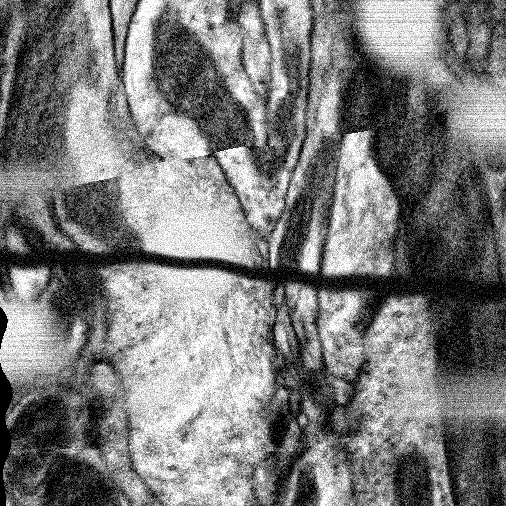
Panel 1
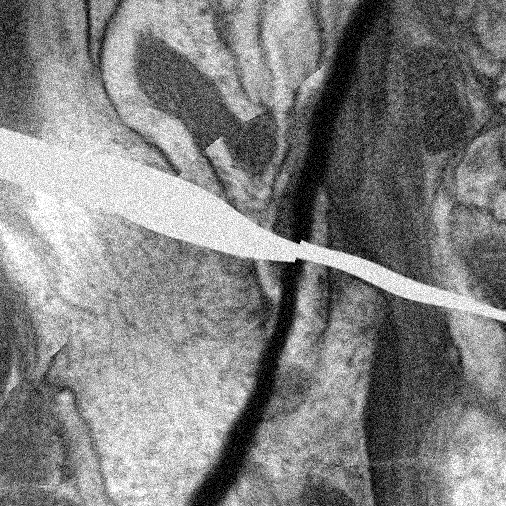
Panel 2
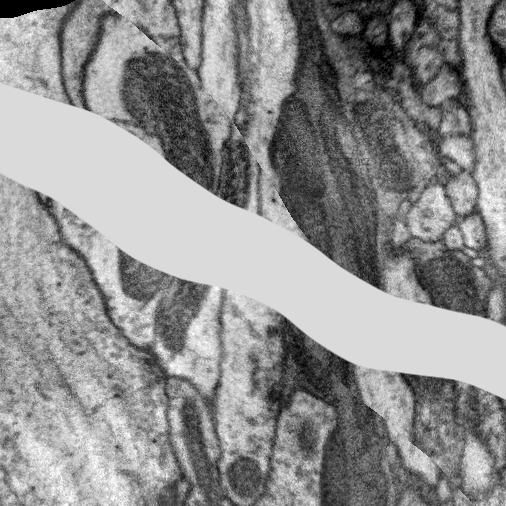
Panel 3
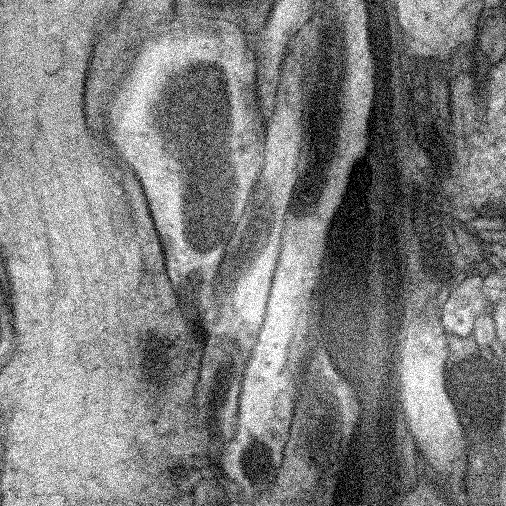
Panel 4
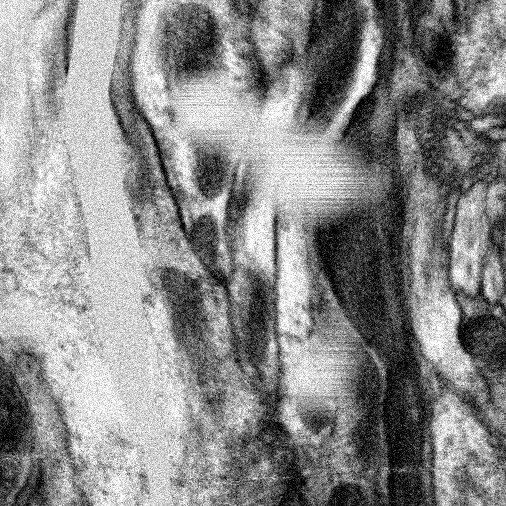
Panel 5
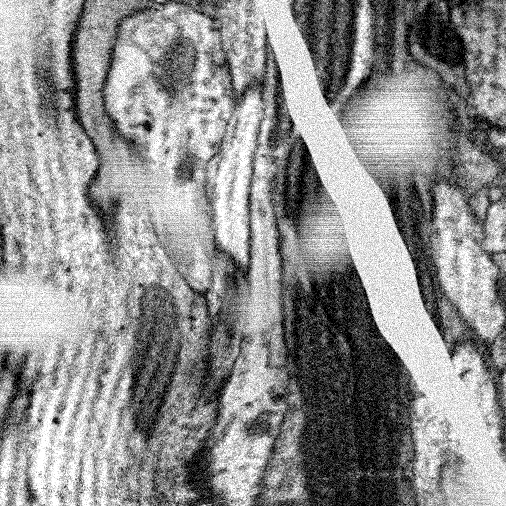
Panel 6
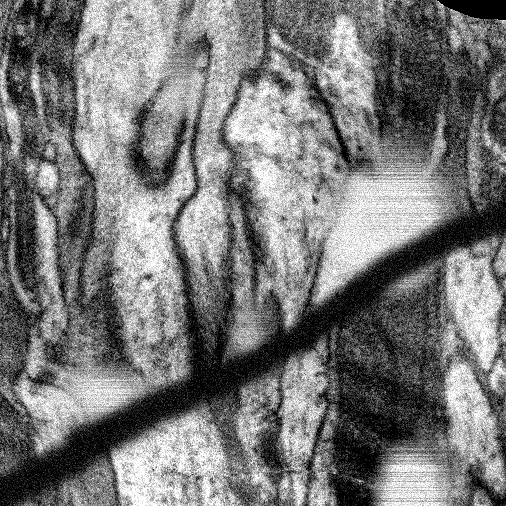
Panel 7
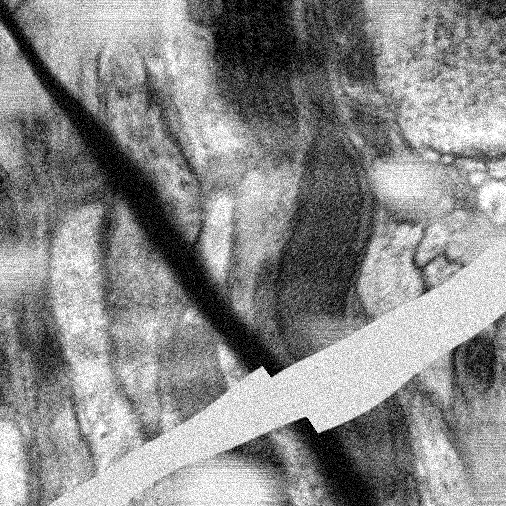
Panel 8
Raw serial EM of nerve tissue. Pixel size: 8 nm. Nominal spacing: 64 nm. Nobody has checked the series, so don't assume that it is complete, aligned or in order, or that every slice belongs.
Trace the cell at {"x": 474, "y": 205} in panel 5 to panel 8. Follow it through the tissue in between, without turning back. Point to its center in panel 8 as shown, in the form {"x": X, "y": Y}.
{"x": 433, "y": 242}

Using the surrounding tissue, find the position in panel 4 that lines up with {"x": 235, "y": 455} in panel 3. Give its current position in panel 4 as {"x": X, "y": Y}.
{"x": 251, "y": 439}

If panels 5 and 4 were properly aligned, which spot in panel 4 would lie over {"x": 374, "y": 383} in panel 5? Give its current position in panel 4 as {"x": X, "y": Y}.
{"x": 334, "y": 444}

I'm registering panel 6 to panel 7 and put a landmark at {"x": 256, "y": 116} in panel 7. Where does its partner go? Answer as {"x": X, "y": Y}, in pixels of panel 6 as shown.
{"x": 146, "y": 78}

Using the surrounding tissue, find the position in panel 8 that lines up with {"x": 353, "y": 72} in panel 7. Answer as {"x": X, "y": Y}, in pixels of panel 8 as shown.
{"x": 184, "y": 47}

